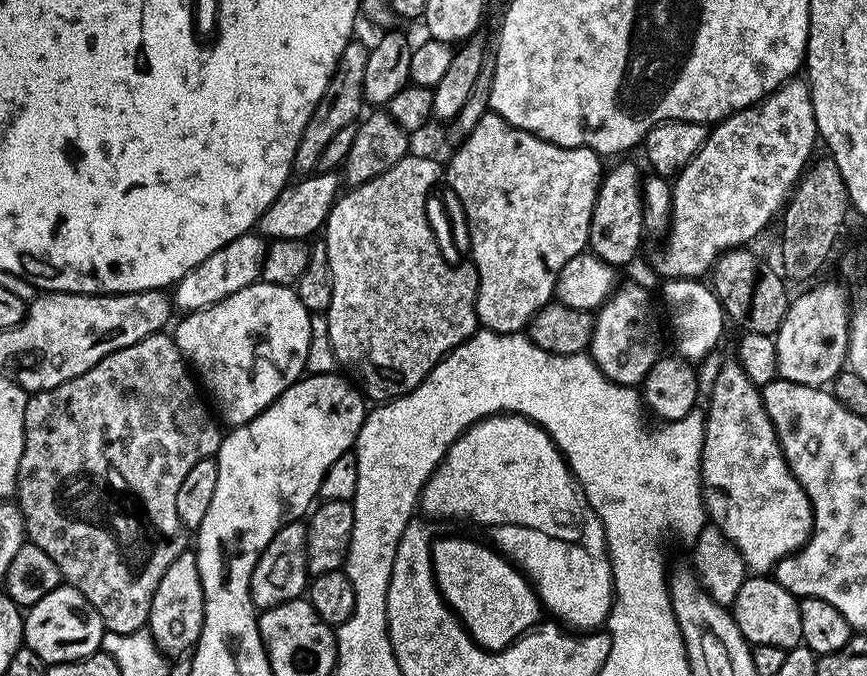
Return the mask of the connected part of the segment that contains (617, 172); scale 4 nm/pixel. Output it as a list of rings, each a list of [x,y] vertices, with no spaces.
[[[622,162],[601,177],[588,231],[588,245],[596,256],[615,268],[630,263],[644,238],[644,209],[641,206],[642,172],[632,162]]]

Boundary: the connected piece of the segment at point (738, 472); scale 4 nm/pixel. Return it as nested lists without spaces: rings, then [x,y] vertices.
[[[732,358],[717,370],[712,380],[712,397],[708,400],[704,421],[700,479],[707,519],[738,546],[749,573],[771,573],[778,561],[799,552],[812,537],[812,500],[790,470],[780,449],[776,431],[764,409],[761,389],[746,378],[742,366]]]

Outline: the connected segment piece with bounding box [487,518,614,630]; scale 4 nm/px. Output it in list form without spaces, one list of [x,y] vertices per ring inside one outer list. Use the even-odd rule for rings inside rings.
[[[598,518],[587,521],[583,539],[579,542],[554,538],[534,530],[530,526],[494,524],[487,529],[491,547],[522,570],[524,576],[534,585],[541,605],[548,608],[560,620],[573,624],[576,630],[596,630],[607,621],[612,612],[614,593],[612,590],[612,560],[608,557],[608,543],[604,540],[604,523]]]

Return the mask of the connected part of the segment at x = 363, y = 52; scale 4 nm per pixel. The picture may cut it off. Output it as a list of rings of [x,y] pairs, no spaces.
[[[356,38],[349,40],[346,50],[342,50],[342,58],[338,58],[338,66],[326,86],[326,94],[322,94],[318,106],[314,106],[314,114],[310,114],[310,122],[306,122],[306,130],[298,142],[298,150],[294,154],[292,163],[297,173],[315,173],[318,158],[322,158],[322,150],[326,150],[330,138],[334,138],[334,134],[338,134],[342,126],[356,124],[361,115],[360,107],[365,107],[364,79],[366,78],[366,58],[369,45],[359,44],[358,40]]]

